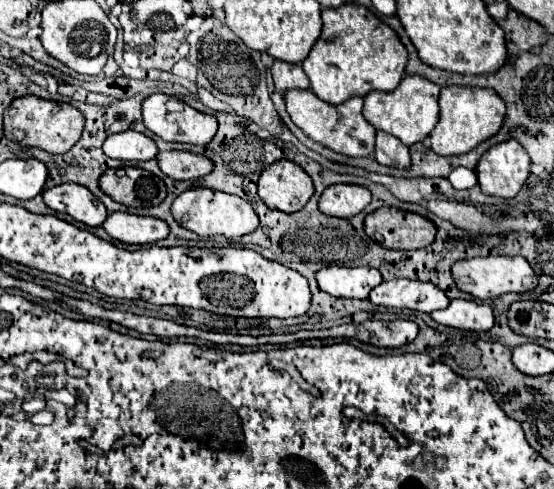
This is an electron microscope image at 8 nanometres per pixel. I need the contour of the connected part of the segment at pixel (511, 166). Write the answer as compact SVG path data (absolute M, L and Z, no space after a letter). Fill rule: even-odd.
M504 141L482 155L476 175L486 195L512 199L530 175L530 157L518 141Z

